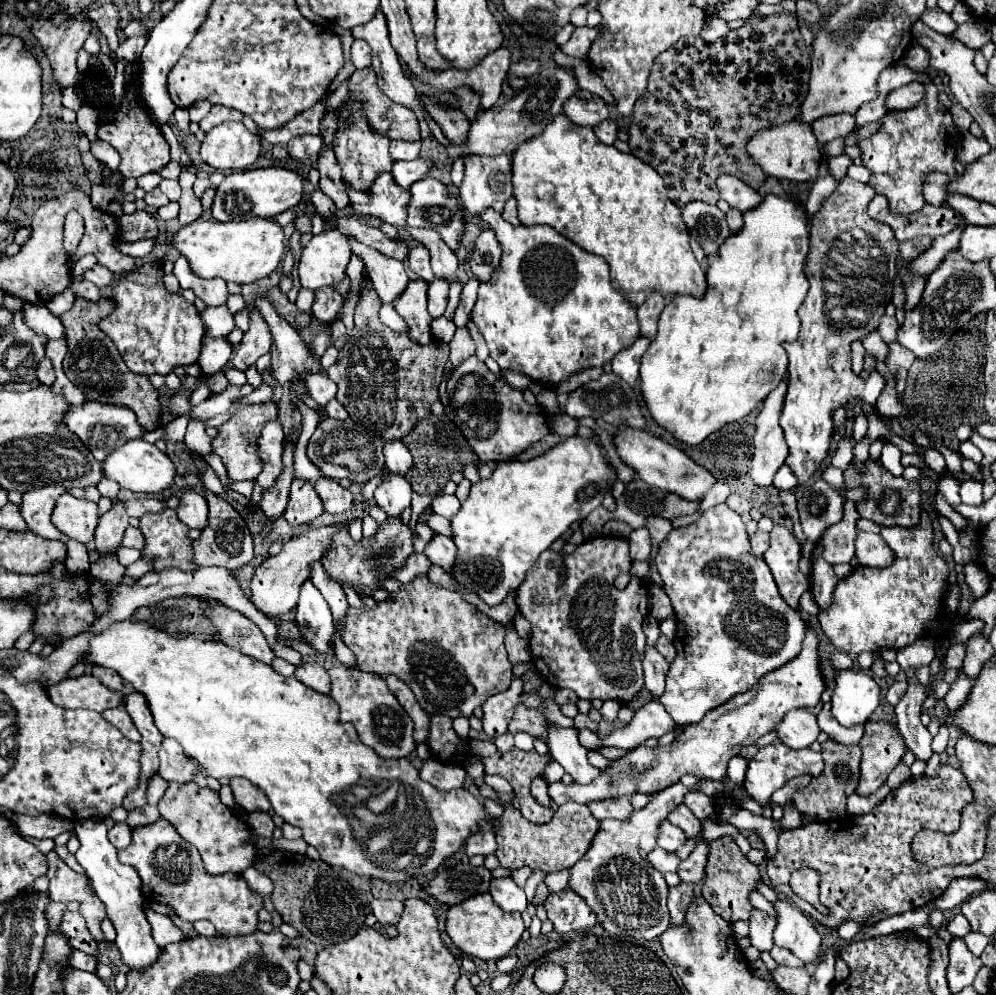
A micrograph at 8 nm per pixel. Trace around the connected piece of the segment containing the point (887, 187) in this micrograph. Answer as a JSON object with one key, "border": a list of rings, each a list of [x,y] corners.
{"border":[[[928,82],[922,102],[908,110],[890,110],[882,118],[880,132],[858,144],[862,150],[864,166],[870,170],[868,184],[876,190],[876,194],[888,198],[888,208],[892,208],[894,216],[906,216],[926,206],[922,188],[928,174],[944,172],[950,178],[956,176],[956,150],[950,144],[954,136],[952,128],[956,126],[952,124],[948,108],[938,102],[938,90],[932,82]]]}

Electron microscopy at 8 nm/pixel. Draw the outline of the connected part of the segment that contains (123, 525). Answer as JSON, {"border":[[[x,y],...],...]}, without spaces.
{"border":[[[114,502],[114,506],[100,516],[96,534],[94,534],[94,544],[100,554],[114,552],[128,528],[128,514],[124,512],[124,506],[120,502]]]}

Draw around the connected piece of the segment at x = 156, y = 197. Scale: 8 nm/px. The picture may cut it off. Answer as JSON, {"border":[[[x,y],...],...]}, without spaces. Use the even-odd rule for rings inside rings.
{"border":[[[156,188],[156,190],[152,190],[152,192],[148,192],[148,194],[144,196],[144,202],[146,202],[150,208],[160,208],[160,206],[168,204],[170,200]]]}

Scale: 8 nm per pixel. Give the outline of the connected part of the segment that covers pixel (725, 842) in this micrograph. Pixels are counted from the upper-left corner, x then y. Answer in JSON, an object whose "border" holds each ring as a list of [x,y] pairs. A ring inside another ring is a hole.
{"border":[[[720,836],[710,842],[710,854],[706,864],[706,878],[702,882],[702,898],[712,906],[712,910],[722,916],[726,922],[736,920],[748,920],[754,906],[750,904],[750,894],[758,890],[760,884],[760,870],[756,864],[752,864],[746,854],[738,848],[734,838]]]}

